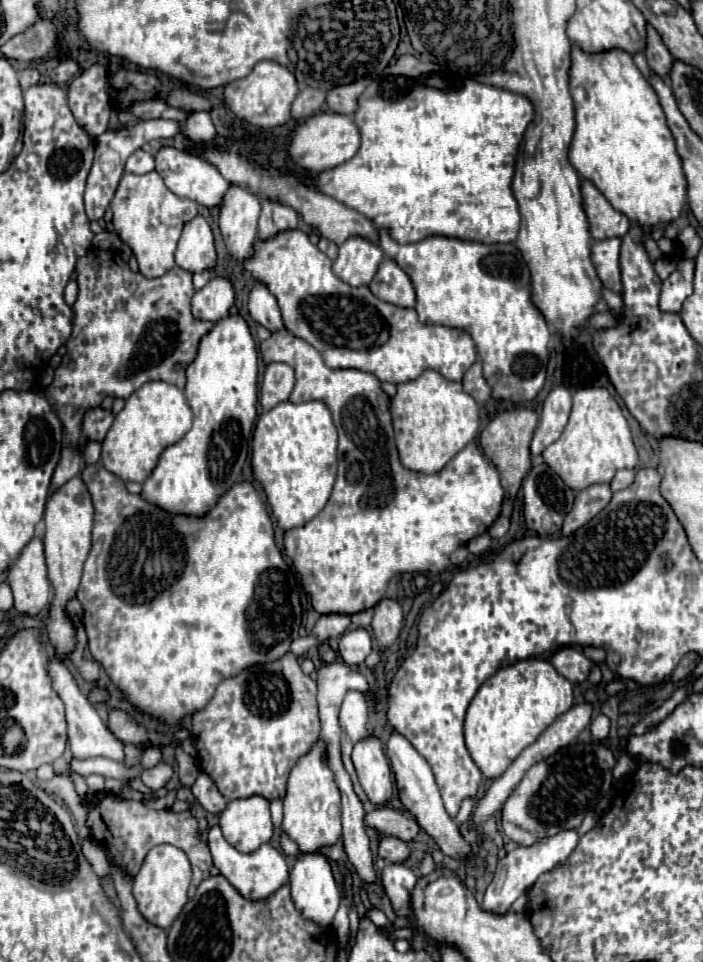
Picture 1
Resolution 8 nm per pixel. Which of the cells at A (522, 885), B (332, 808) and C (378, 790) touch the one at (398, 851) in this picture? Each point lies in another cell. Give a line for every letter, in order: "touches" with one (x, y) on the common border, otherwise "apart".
A: apart
B: apart
C: apart

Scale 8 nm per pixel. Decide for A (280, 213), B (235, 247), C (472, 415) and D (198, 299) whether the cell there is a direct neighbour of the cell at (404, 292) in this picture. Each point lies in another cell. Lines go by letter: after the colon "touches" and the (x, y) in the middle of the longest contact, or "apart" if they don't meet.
A: apart
B: apart
C: apart
D: apart

